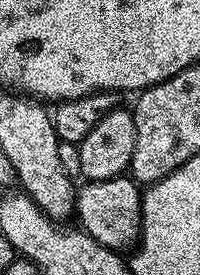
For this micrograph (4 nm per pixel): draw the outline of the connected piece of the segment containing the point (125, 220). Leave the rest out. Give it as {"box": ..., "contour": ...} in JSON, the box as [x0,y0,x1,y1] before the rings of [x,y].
{"box":[75,176,143,252],"contour":[[[127,176],[87,182],[78,187],[75,214],[79,218],[78,225],[93,236],[97,244],[105,244],[105,248],[116,252],[127,252],[136,245],[143,229],[143,195],[140,187]]]}

